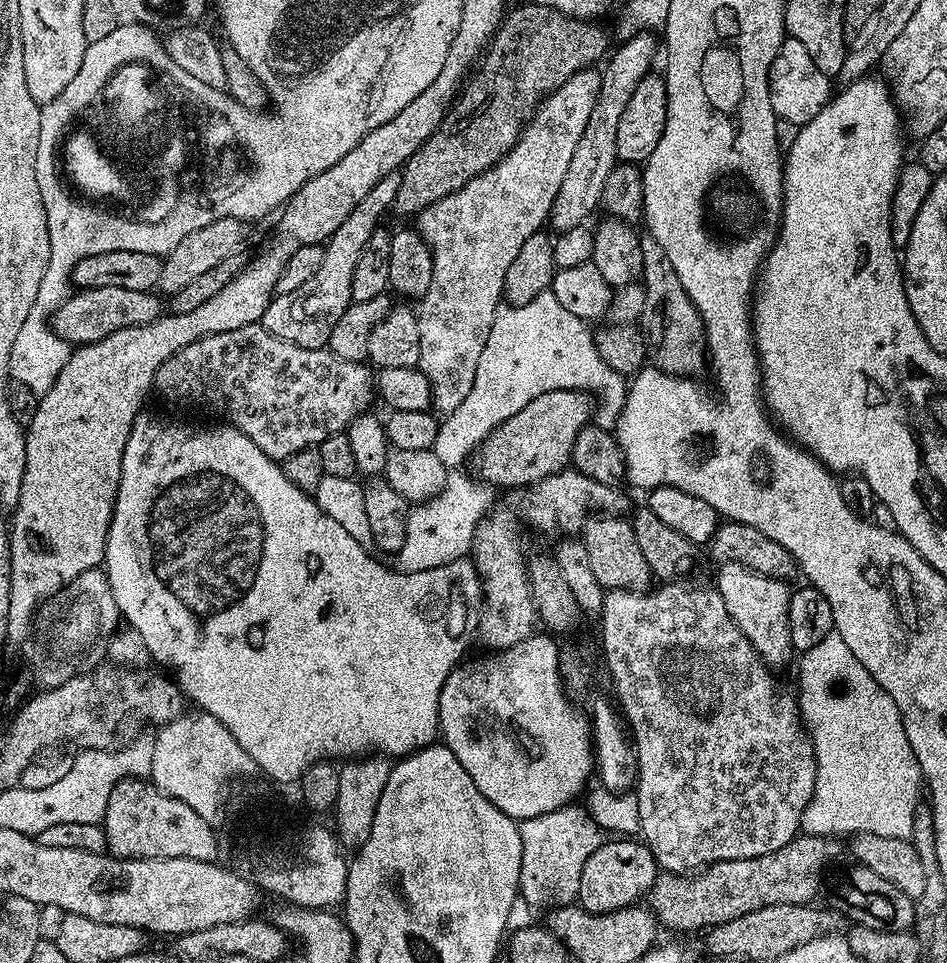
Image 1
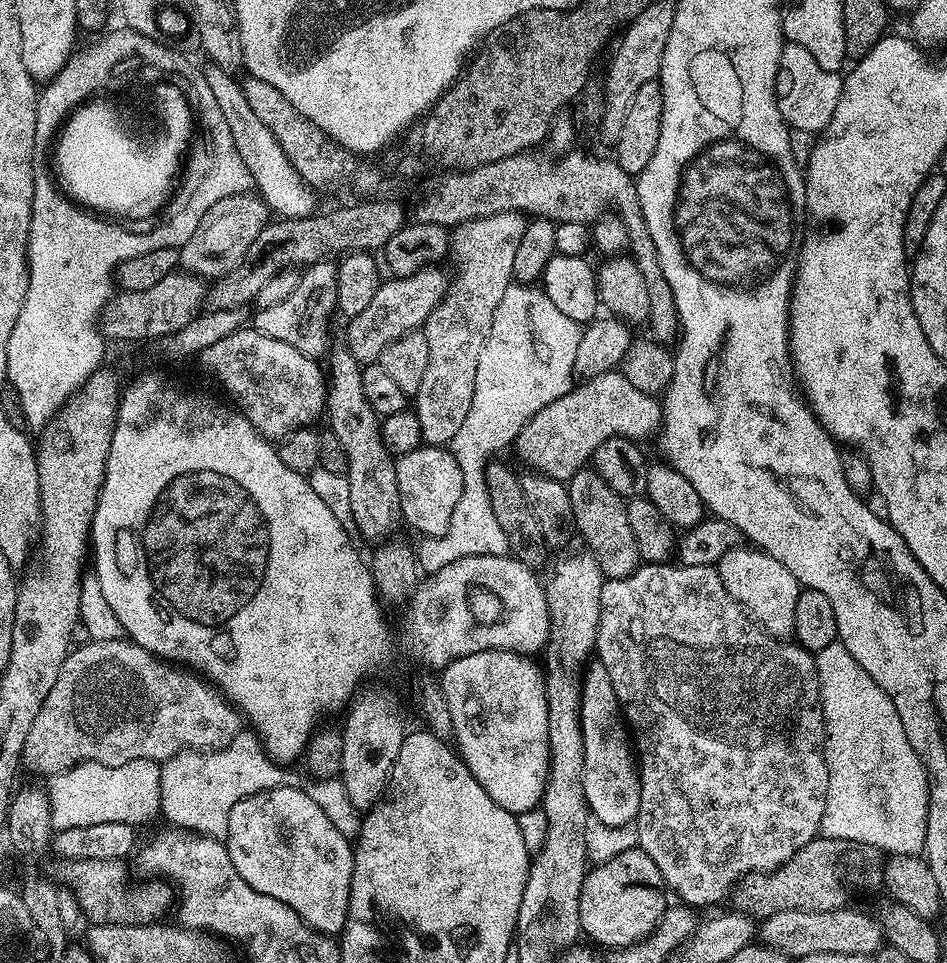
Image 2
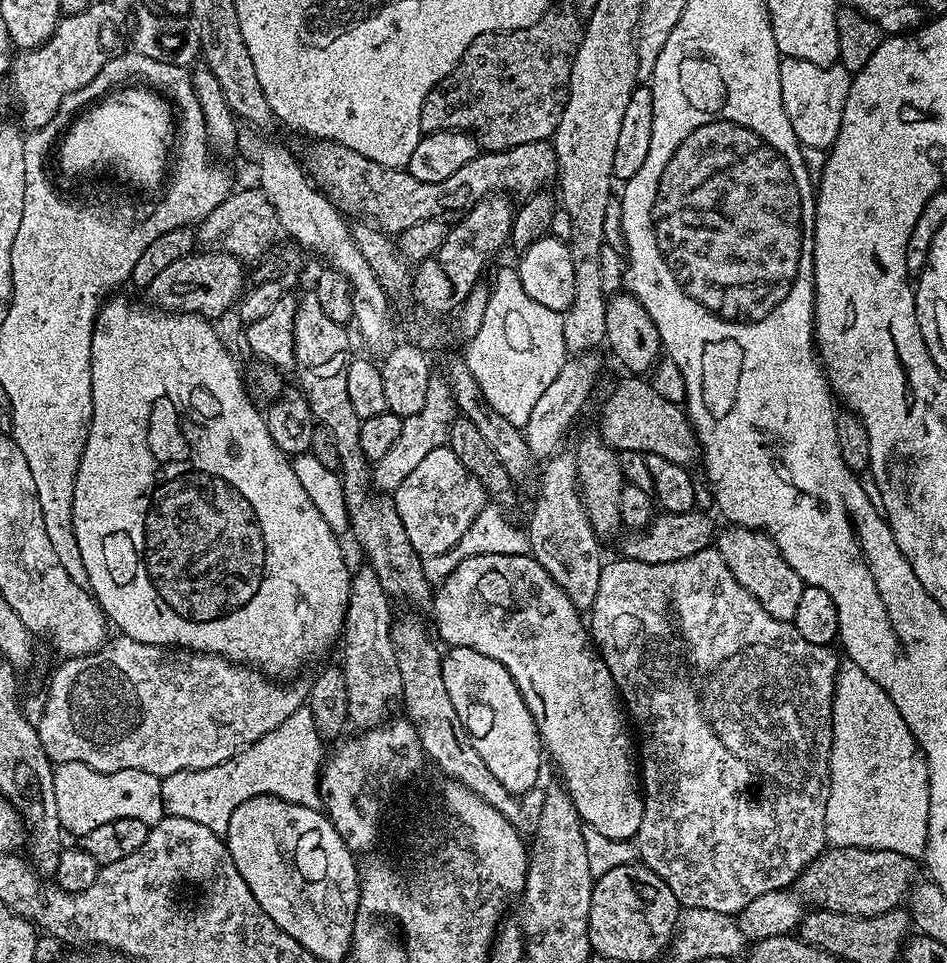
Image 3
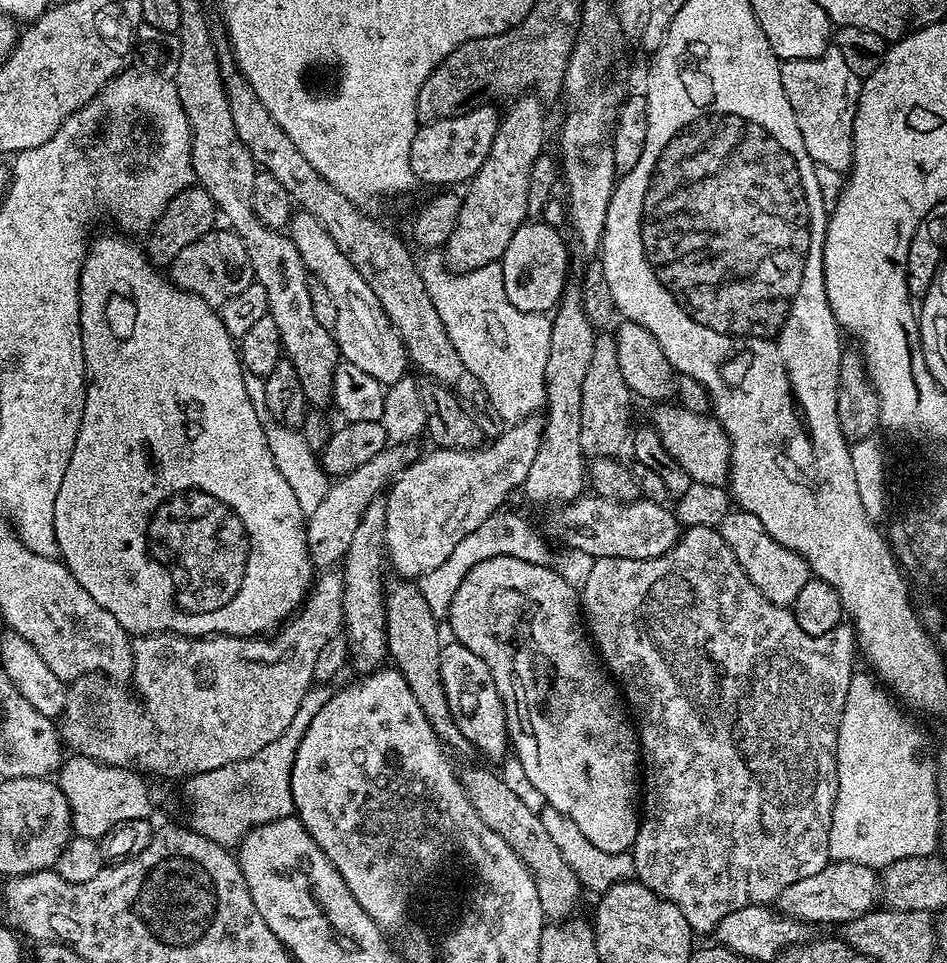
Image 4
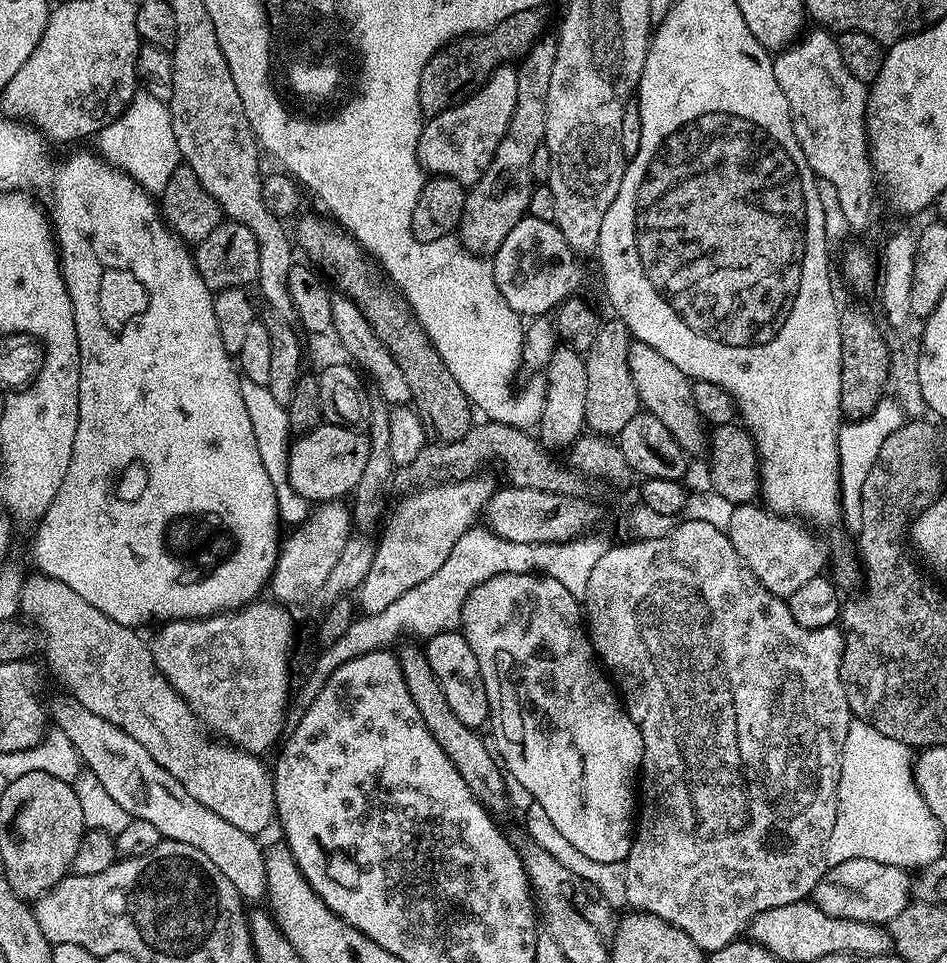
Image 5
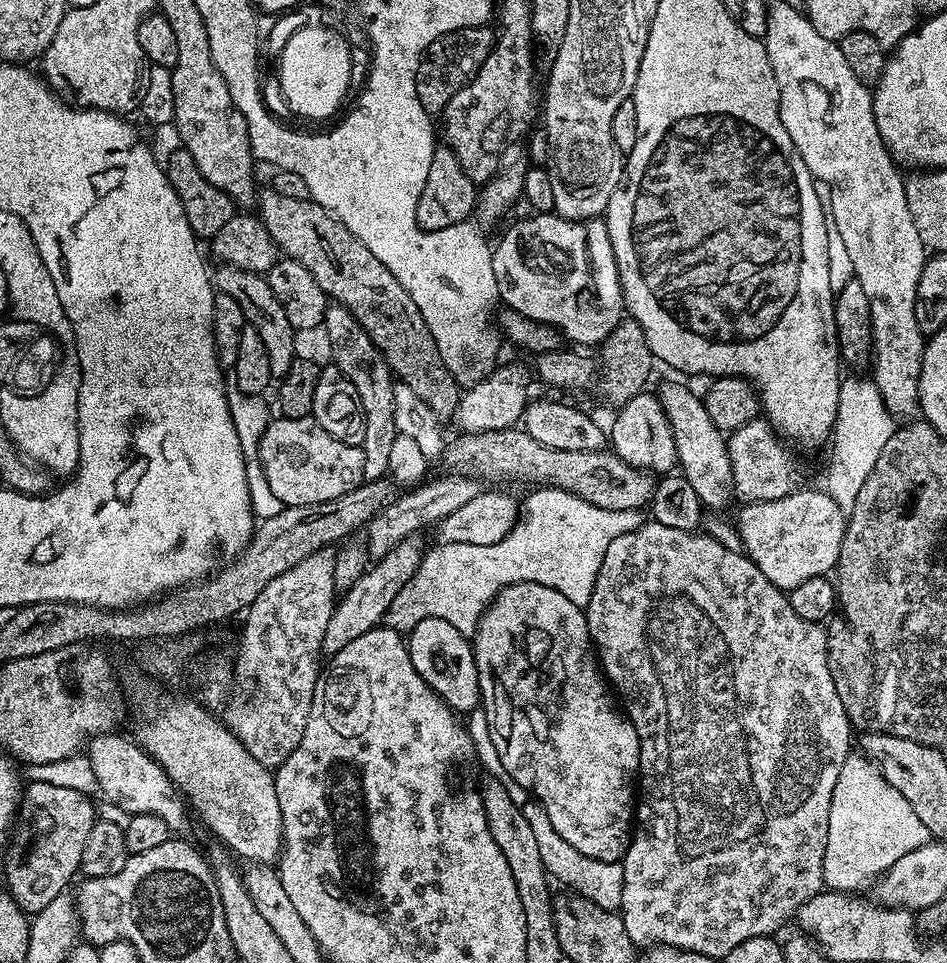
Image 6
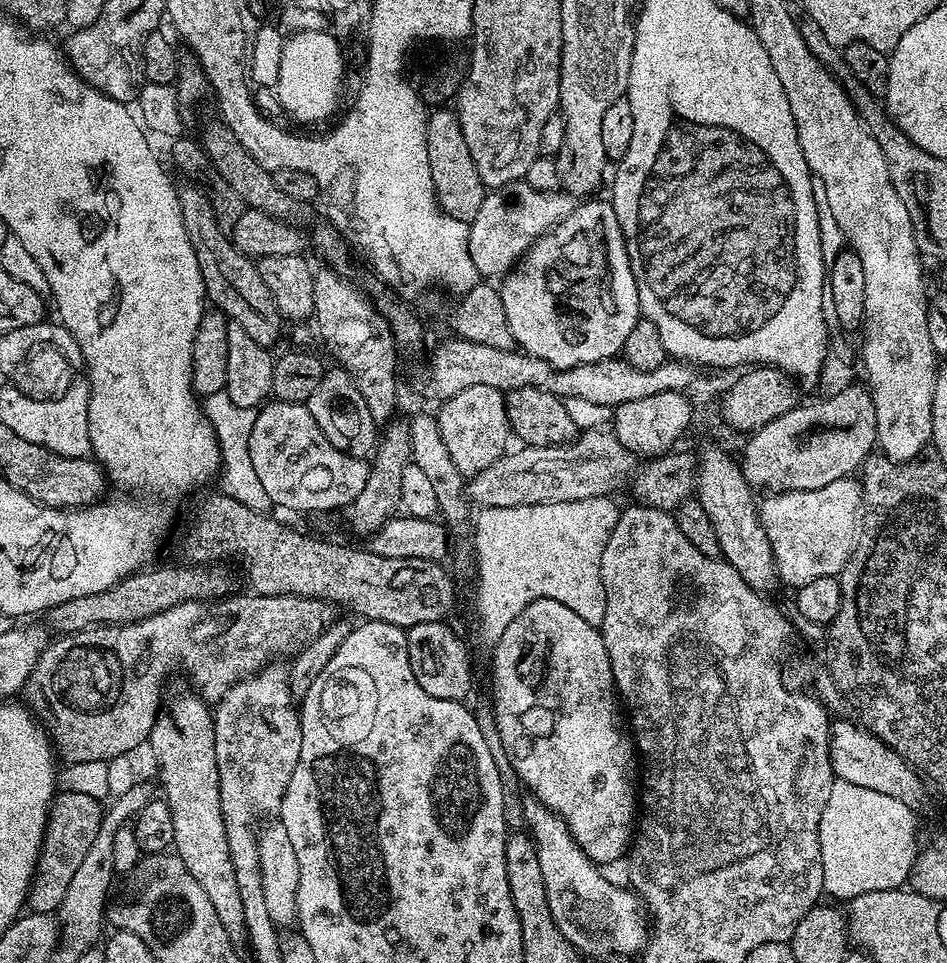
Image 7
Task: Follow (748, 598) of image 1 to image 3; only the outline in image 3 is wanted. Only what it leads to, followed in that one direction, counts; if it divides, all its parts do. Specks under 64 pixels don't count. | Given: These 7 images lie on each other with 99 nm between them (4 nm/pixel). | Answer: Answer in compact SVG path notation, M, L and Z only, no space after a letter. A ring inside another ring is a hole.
M739 526L725 527L725 532L715 537L714 547L726 558L726 566L734 578L770 614L770 618L787 620L789 622L794 618L794 613L798 610L798 602L802 599L802 590L805 588L805 582L790 570L790 562L782 558L778 546L772 541L772 537L763 530L754 528L741 528Z

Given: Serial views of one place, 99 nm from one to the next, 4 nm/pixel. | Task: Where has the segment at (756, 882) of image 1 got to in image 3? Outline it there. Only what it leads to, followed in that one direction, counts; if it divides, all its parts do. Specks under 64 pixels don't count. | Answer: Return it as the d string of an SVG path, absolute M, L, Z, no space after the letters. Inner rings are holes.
M829 847L802 870L794 888L809 905L826 912L881 916L897 911L905 903L918 880L916 864L913 857L898 854L898 850Z

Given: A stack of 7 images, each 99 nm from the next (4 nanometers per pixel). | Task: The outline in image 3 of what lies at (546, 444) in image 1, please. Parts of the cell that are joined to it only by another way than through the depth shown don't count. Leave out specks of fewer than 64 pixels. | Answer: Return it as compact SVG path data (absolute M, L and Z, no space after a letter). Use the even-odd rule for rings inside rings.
M628 378L608 396L608 401L600 408L600 428L598 435L610 447L621 452L643 452L658 454L675 464L692 466L702 456L702 449L696 430L688 420L687 411L674 402L666 402L658 390L644 378Z

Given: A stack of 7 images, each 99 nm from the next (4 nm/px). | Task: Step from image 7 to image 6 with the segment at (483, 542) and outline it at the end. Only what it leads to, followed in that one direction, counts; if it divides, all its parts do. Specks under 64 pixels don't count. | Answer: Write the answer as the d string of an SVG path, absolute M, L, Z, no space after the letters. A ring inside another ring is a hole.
M540 486L529 492L532 493L528 501L523 501L518 527L509 536L502 538L502 542L494 542L490 546L466 546L466 542L450 542L429 547L420 559L414 578L410 578L410 582L398 590L398 598L390 602L383 623L398 633L407 634L426 618L442 618L442 622L450 622L458 634L472 638L476 635L482 614L495 596L506 586L518 582L538 582L542 586L550 586L558 590L558 594L566 594L574 606L587 609L590 594L594 594L594 582L598 578L602 558L606 558L610 542L622 534L630 534L630 530L641 528L646 523L645 513L638 508L602 510L602 506L594 506L561 488Z

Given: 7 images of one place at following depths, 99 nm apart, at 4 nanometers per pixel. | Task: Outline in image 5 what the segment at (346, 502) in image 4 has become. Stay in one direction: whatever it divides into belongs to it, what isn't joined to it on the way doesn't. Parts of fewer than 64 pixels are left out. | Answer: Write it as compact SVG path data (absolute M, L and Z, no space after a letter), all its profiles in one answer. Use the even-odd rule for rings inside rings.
M330 500L319 505L320 508L311 513L292 537L283 541L280 557L276 560L276 569L270 581L271 599L284 606L304 604L316 595L324 592L324 583L330 578L330 570L334 570L338 558L342 558L342 550L346 550L348 537L353 535L354 525L352 513L347 503Z

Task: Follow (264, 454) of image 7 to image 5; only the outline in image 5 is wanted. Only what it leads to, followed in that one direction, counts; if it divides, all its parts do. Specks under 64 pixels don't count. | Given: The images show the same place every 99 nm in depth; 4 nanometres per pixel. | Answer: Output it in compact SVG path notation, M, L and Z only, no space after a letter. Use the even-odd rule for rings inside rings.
M322 422L314 430L297 435L288 449L288 481L310 502L340 500L355 493L358 478L366 470L370 442L363 431L335 422Z

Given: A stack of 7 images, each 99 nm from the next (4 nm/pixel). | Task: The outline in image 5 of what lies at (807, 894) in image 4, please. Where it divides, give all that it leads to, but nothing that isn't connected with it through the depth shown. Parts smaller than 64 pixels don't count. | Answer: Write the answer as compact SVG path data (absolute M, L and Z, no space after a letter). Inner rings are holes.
M852 858L850 862L831 865L814 886L812 903L826 910L828 916L850 918L854 922L870 922L887 925L914 896L914 880L909 869L890 866L886 862L874 862L870 858Z

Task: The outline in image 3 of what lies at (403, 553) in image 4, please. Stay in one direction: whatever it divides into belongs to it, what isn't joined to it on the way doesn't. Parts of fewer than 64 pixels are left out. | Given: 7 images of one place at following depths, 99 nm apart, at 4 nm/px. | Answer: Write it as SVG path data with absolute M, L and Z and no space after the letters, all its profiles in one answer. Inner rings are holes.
M576 354L564 361L562 370L558 370L558 378L550 382L550 387L544 391L542 398L530 410L530 418L522 425L522 431L532 455L537 461L548 460L561 446L560 439L564 431L572 424L572 419L584 408L588 395L596 386L600 376L600 360L595 354ZM445 446L426 454L426 458L411 471L394 493L398 518L402 518L402 526L406 526L406 535L410 538L410 546L422 558L446 554L466 534L470 522L478 518L478 514L489 503L490 497L485 492L482 482L474 478L462 462Z

